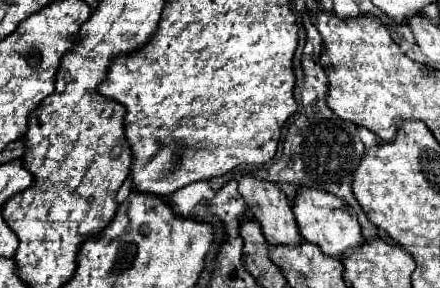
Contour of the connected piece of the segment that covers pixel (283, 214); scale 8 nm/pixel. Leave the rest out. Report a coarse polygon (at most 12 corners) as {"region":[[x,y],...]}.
{"region":[[246,174],[238,192],[268,244],[302,242],[288,198]]}

